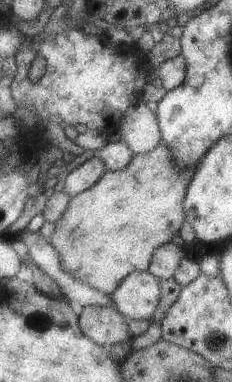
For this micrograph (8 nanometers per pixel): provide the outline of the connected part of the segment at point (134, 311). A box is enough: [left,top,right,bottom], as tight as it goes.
[112,270,161,320]

